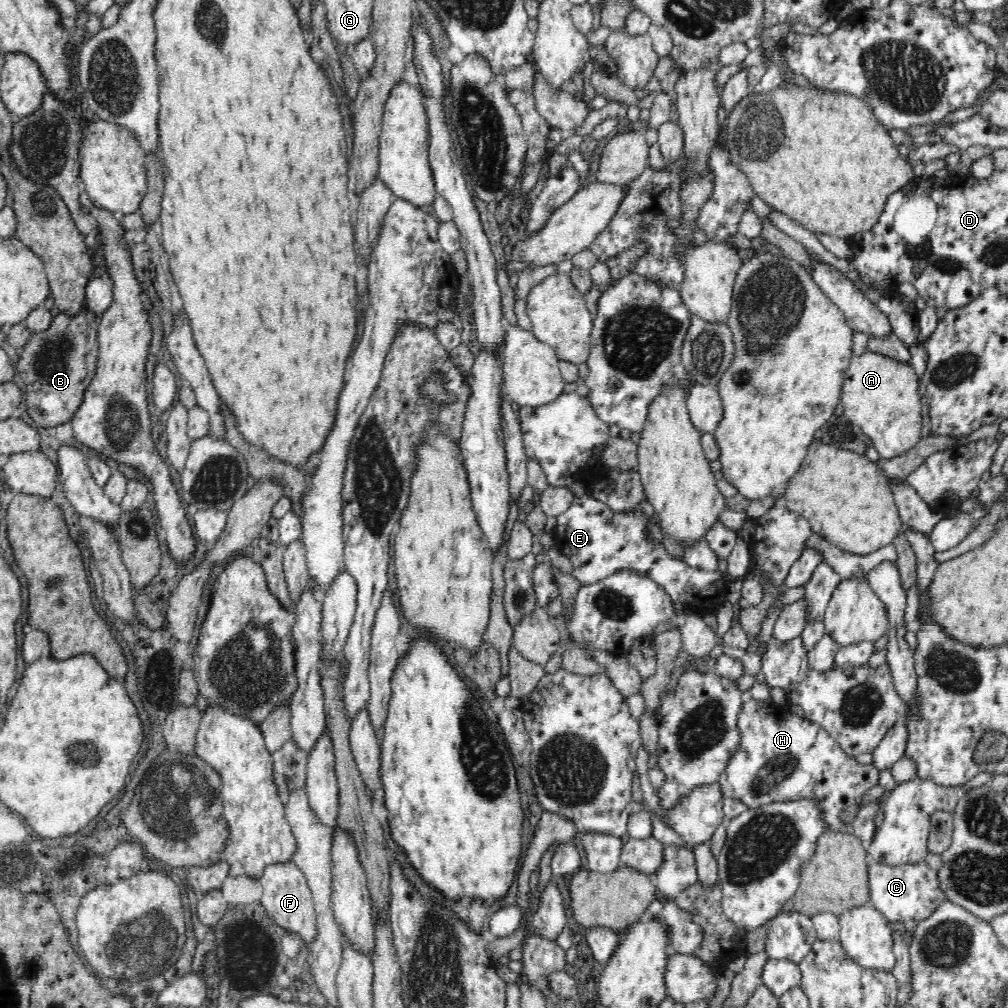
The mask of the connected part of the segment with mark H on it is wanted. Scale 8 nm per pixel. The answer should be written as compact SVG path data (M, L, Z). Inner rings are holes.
M747 698L745 699L741 711L738 713L737 718L737 727L739 728L739 747L734 751L734 754L731 754L730 762L727 763L726 770L722 771L722 774L719 778L719 789L722 791L723 798L731 798L738 801L742 801L748 808L758 808L764 805L770 805L774 802L794 802L794 801L802 801L808 800L811 801L812 804L815 805L816 809L819 809L819 812L822 815L823 821L827 825L827 830L830 831L838 831L839 833L852 833L857 836L863 844L868 847L871 844L871 840L873 839L874 832L874 820L876 820L876 814L878 814L878 810L880 810L880 798L874 799L871 803L867 805L862 805L861 800L866 796L866 792L870 790L873 786L878 784L878 770L873 764L859 764L855 757L849 757L843 750L840 748L838 741L834 739L834 737L830 736L826 732L824 727L818 725L818 723L812 722L806 718L800 718L792 714L790 709L786 708L785 705L781 706L774 701L772 698L768 698L766 700L754 700ZM846 805L856 805L858 807L858 816L856 816L856 820L854 820L850 824L844 824L840 820L840 813L842 809Z

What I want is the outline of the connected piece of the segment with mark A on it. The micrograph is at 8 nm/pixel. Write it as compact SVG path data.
M868 350L854 356L845 372L840 402L842 416L872 438L872 446L881 458L896 458L922 438L922 396L918 392L918 376L910 363Z

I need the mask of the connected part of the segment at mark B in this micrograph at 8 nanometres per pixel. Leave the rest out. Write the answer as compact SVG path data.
M82 308L78 314L67 315L60 311L53 316L50 326L46 330L32 333L28 342L24 345L24 350L19 350L19 357L15 370L18 376L24 380L26 384L26 406L27 412L34 420L45 428L56 426L58 424L68 422L82 404L84 391L91 383L96 372L98 341L97 332L99 325L96 324L96 317L93 312Z

